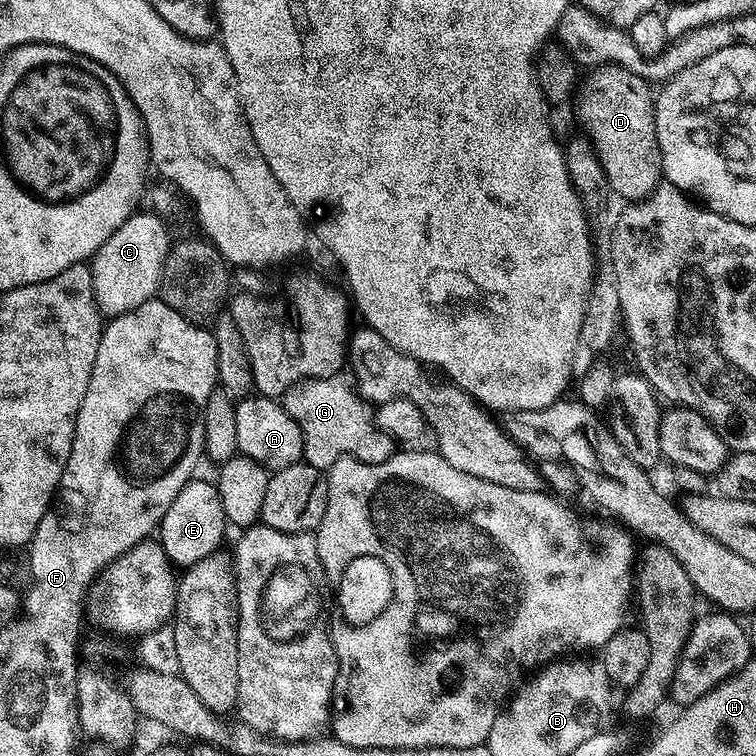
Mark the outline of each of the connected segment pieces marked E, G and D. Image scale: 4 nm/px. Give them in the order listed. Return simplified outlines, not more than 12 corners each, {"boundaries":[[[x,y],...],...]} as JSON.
{"boundaries":[[[193,478],[162,518],[176,566],[217,551],[226,521],[211,479]],[[351,375],[299,380],[282,397],[303,463],[367,464],[398,451]],[[600,64],[574,96],[625,202],[661,183],[649,81]]]}

